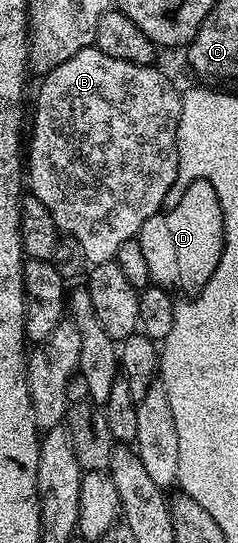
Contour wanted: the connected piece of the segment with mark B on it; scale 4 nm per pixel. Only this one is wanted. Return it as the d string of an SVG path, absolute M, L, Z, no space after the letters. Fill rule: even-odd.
M94 45L87 49L79 49L79 53L75 53L75 57L71 57L68 61L63 61L63 65L55 65L55 69L44 72L41 83L41 88L37 91L37 112L33 115L33 136L28 136L27 139L27 187L32 195L39 197L39 201L43 201L43 205L47 205L47 209L51 209L51 217L55 217L55 225L66 236L69 235L77 242L77 247L81 250L81 255L86 259L86 264L92 265L94 263L111 263L116 260L119 253L119 247L123 245L128 239L136 239L141 234L143 225L155 214L158 214L166 206L165 199L170 198L169 190L171 185L175 185L175 177L179 173L179 149L177 148L177 126L179 125L179 113L181 112L181 91L178 88L173 88L173 83L161 71L156 71L156 66L150 65L144 67L143 65L135 65L131 61L119 61L119 57L111 57L107 52L100 47Z

